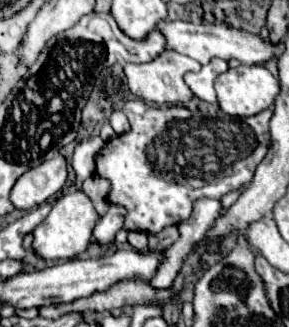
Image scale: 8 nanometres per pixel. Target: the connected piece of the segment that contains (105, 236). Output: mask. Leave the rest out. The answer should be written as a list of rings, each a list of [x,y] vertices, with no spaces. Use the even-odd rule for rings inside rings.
[[[111,205],[107,215],[99,219],[99,223],[93,229],[93,235],[99,243],[113,243],[115,233],[123,227],[125,221],[125,213],[127,209],[123,205]]]

